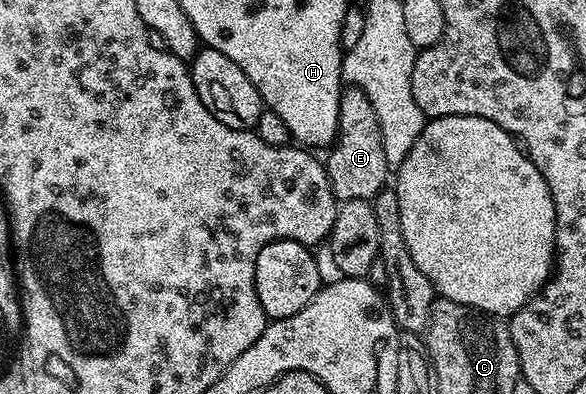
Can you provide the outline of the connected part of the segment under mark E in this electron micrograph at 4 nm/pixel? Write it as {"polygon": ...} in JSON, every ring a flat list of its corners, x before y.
{"polygon":[[353,86,343,87,338,132,334,136,334,143,329,152,330,157,324,160,326,177,332,186,332,194,339,202,343,200,373,201,376,193,387,187,388,165,380,134,380,122,364,90]]}

